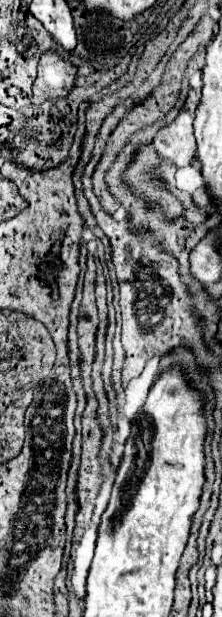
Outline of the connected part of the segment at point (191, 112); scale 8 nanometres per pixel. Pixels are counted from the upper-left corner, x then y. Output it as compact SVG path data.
M190 90L186 104L180 110L180 116L166 128L158 130L154 138L154 148L160 154L160 158L172 158L178 168L190 166L198 156L192 126L198 104L200 104L200 90Z

